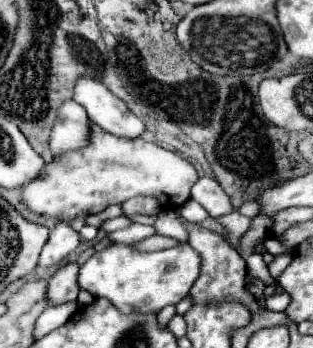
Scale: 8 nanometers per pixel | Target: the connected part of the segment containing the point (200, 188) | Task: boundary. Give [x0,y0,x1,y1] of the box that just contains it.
[192,176,234,218]

